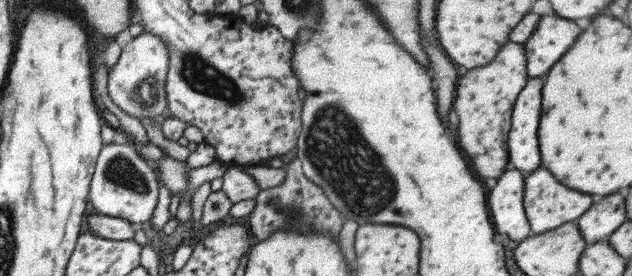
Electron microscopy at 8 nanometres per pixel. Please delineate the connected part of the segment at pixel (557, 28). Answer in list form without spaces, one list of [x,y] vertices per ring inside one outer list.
[[[542,16],[532,36],[526,40],[526,72],[530,78],[542,76],[550,70],[554,60],[558,60],[576,40],[580,28],[574,22]]]

